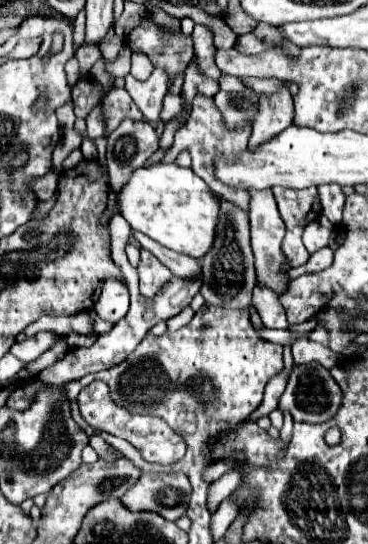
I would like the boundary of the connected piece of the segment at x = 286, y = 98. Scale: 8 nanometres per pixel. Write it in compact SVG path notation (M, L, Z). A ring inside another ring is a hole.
M283 86L275 94L259 94L259 106L253 118L253 134L249 138L249 146L255 150L259 144L271 140L291 124L293 124L293 96L289 88Z

